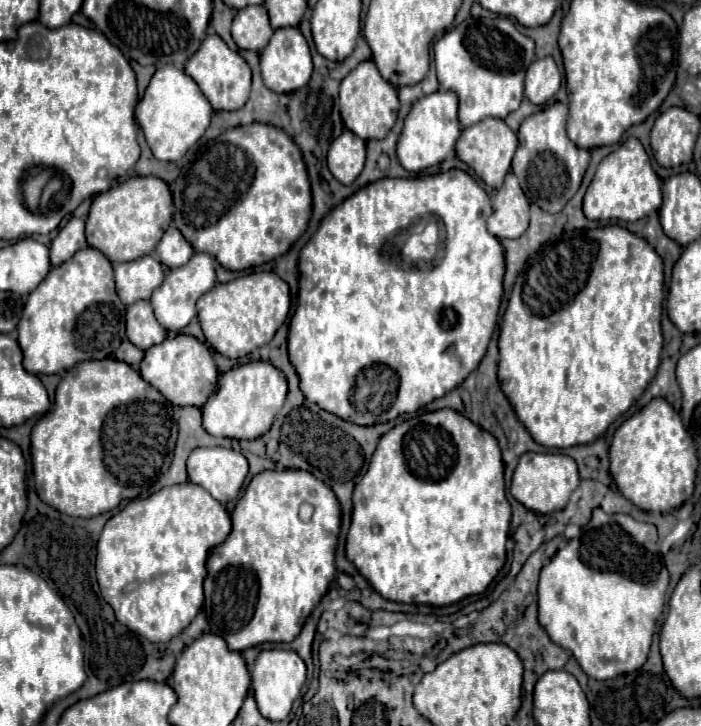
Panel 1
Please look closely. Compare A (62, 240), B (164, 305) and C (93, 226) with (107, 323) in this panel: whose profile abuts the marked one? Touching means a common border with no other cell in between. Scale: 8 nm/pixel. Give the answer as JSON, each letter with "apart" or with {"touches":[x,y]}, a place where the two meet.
{"A":{"touches":[69,258]},"B":"apart","C":{"touches":[101,252]}}

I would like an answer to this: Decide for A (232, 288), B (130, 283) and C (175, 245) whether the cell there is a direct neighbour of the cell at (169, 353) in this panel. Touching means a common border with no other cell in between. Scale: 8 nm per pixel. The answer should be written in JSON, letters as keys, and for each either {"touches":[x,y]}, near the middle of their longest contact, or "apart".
{"A":{"touches":[209,345]},"B":"apart","C":"apart"}

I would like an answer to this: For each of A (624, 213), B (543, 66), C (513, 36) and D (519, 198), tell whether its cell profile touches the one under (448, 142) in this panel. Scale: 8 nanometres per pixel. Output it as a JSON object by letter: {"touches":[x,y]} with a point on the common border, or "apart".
{"A":"apart","B":"apart","C":{"touches":[458,104]},"D":"apart"}

